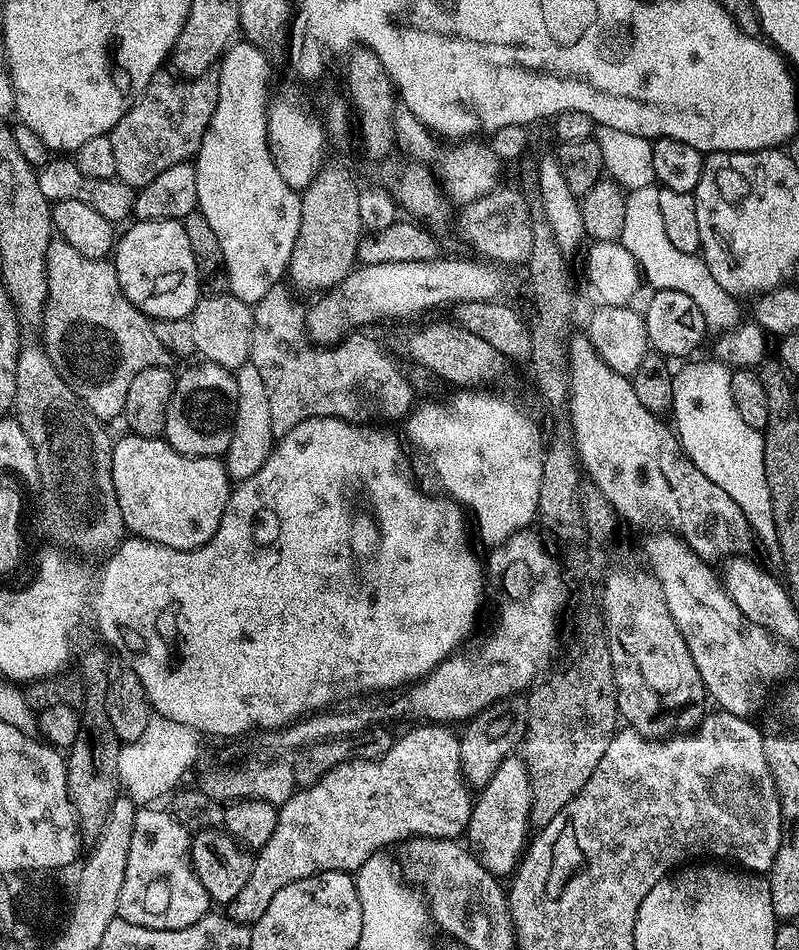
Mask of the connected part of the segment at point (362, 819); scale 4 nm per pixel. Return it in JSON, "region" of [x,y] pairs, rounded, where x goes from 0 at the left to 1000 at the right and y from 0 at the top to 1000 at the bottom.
{"region":[[[526,760],[516,765],[521,766],[503,772],[502,775],[497,774],[492,778],[488,789],[477,800],[437,800],[436,803],[413,811],[413,815],[408,815],[393,827],[374,831],[358,845],[349,847],[345,857],[345,873],[343,878],[338,880],[338,886],[333,891],[324,893],[319,898],[315,905],[313,924],[308,924],[308,933],[303,933],[303,937],[298,937],[298,945],[293,945],[283,954],[283,962],[289,968],[312,975],[320,973],[323,966],[328,966],[328,962],[333,962],[333,957],[338,955],[338,948],[343,946],[343,941],[348,941],[348,937],[353,937],[353,933],[358,933],[363,928],[373,928],[378,924],[393,921],[394,918],[434,918],[444,920],[456,911],[458,903],[472,900],[477,895],[486,895],[489,888],[496,888],[499,884],[509,886],[523,880],[543,882],[544,884],[571,884],[584,877],[593,838],[588,833],[586,822],[581,818],[574,774],[569,769],[566,772],[567,767],[554,762]]]}

